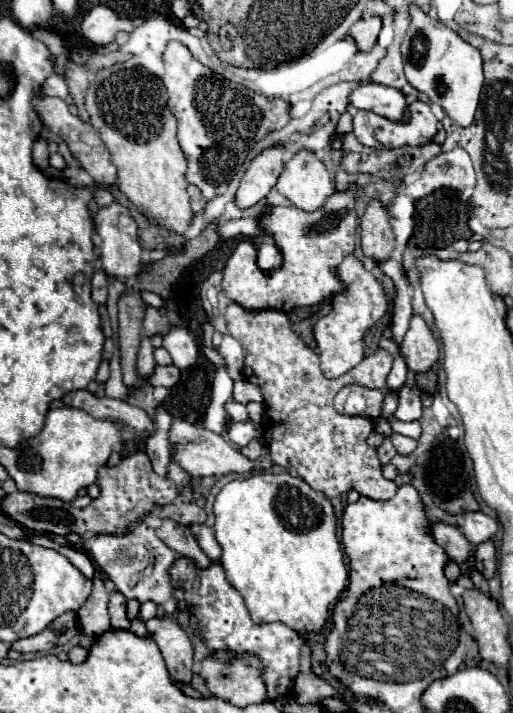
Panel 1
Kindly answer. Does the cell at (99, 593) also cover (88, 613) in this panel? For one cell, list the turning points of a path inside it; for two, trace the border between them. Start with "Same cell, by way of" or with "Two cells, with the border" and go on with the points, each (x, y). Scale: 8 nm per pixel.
Same cell, by way of (92, 603)

